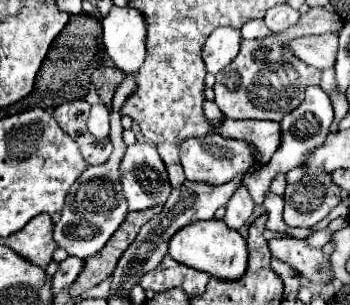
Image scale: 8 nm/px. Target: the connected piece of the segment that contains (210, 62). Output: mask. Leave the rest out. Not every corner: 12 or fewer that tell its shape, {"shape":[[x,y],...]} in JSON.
{"shape":[[218,27],[202,49],[206,69],[218,73],[238,55],[240,29]]}

